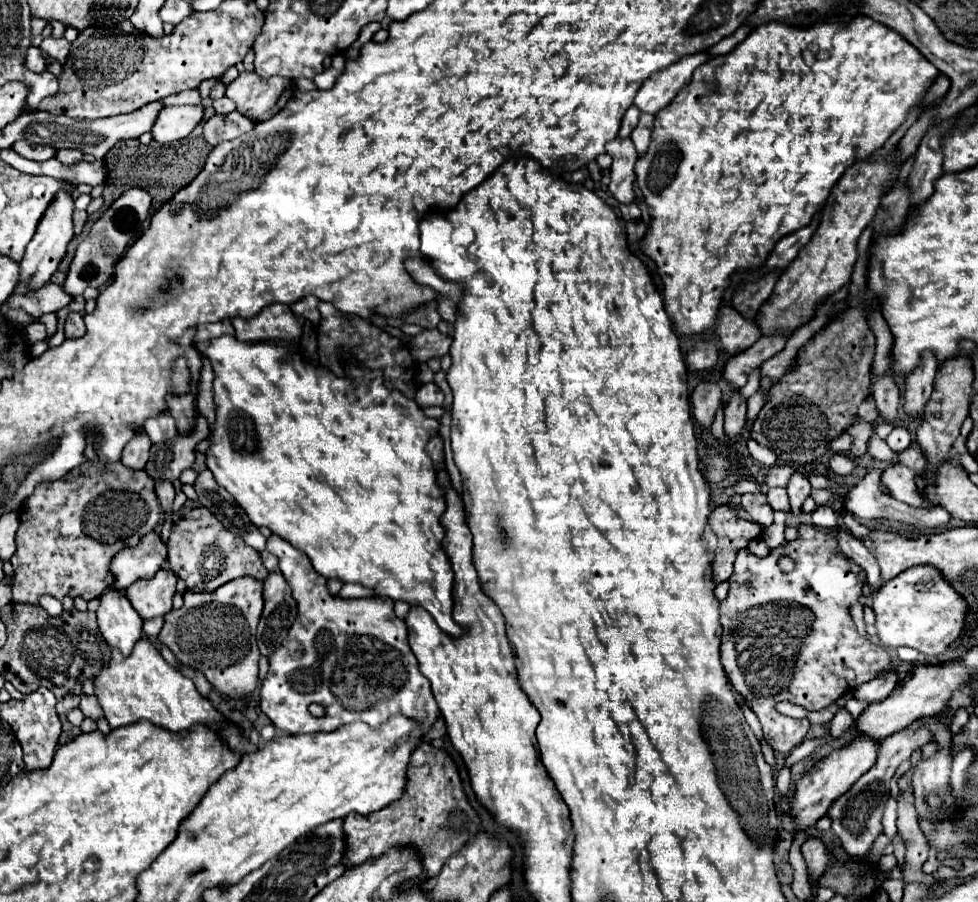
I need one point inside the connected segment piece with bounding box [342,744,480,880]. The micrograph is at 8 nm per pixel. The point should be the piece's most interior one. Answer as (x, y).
(430, 816)

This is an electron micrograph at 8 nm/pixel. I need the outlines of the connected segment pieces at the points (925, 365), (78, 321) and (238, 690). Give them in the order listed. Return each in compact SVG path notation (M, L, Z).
M932 352L922 354L922 364L906 378L906 390L904 390L904 412L912 418L922 418L926 402L930 400L934 376L936 376L938 362L934 360Z
M70 312L66 318L66 326L64 326L66 338L80 338L80 336L84 336L84 330L86 330L86 326L84 326L82 314Z
M238 578L214 592L186 592L184 606L164 616L158 642L168 646L182 664L202 672L216 692L244 698L258 686L260 652L254 634L262 604L262 582L254 578Z

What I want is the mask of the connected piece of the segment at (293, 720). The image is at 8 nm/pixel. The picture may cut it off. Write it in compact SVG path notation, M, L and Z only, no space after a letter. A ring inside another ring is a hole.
M272 534L266 550L280 560L278 568L292 588L298 606L296 620L290 626L286 640L270 656L270 670L260 688L260 708L272 720L272 724L290 736L296 736L308 732L332 732L352 722L366 722L372 728L380 728L390 716L402 714L414 720L424 734L430 732L440 712L432 696L430 682L424 674L420 674L414 652L408 646L406 624L394 614L394 600L384 596L342 600L326 590L326 578L316 574L310 560L290 542ZM312 702L322 704L326 708L326 716L312 716L308 710Z

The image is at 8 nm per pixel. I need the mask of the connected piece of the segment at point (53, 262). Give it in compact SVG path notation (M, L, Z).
M58 190L54 202L48 206L46 214L42 216L34 238L30 240L30 244L26 246L26 254L24 260L20 262L20 274L22 280L28 282L30 286L44 286L50 276L56 272L60 260L66 254L66 246L74 236L74 228L72 228L72 214L74 214L74 192L72 190Z

